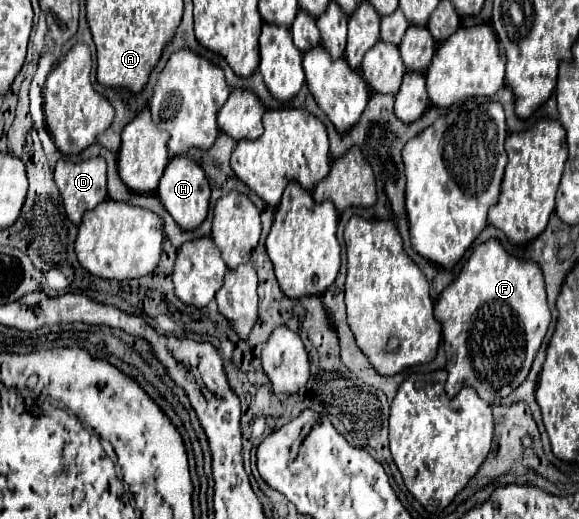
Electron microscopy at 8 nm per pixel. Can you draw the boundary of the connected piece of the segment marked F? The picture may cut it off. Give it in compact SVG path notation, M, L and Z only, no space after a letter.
M491 238L473 250L469 260L463 264L459 276L439 294L435 302L435 318L443 326L443 342L449 372L445 390L449 398L457 396L457 392L463 386L471 386L485 402L497 404L527 378L531 362L551 324L551 312L545 298L541 268L533 260L511 256L509 252L505 252L499 240Z

